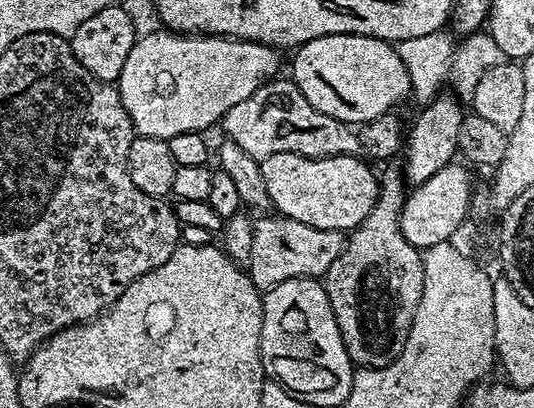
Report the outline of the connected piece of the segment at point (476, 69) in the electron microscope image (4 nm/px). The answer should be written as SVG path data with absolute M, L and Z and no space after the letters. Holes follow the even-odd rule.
M436 32L425 36L413 36L401 40L397 44L401 64L405 64L405 72L409 76L410 97L416 98L419 104L426 104L440 93L443 81L450 76L455 81L455 86L464 92L470 92L475 88L475 81L481 77L490 66L496 66L504 61L504 56L497 48L497 42L487 32L476 32L466 35L463 42L454 50L451 47L452 35L447 32ZM448 34L448 35L447 35Z

